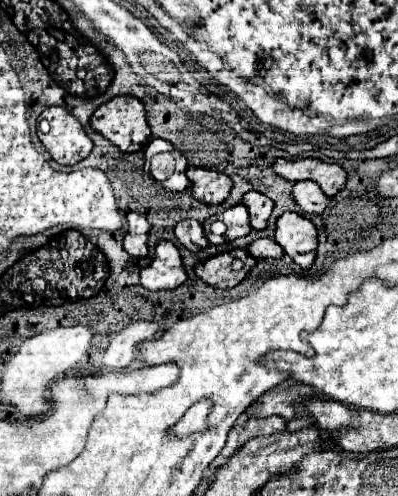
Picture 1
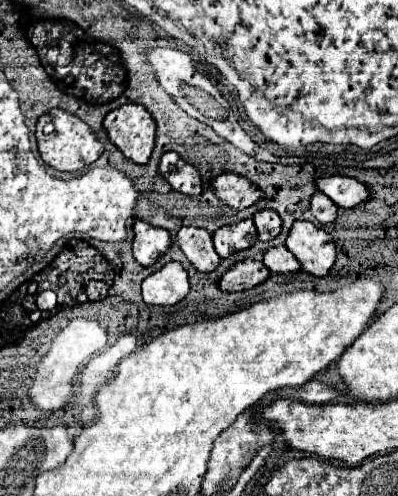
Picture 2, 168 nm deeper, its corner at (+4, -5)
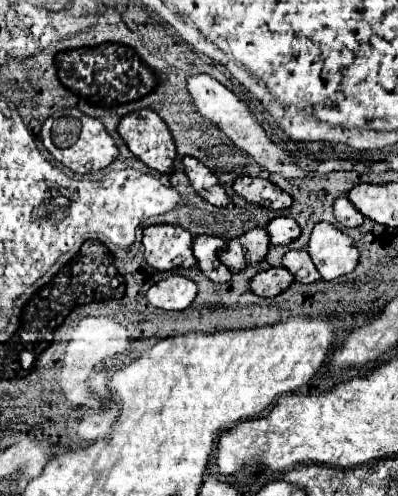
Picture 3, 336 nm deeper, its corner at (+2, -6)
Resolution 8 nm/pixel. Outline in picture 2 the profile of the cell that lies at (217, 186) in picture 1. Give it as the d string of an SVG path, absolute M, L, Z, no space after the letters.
M221 173L219 177L211 179L211 189L213 193L225 201L225 205L229 205L231 209L245 209L249 205L253 205L255 201L259 201L263 197L263 193L249 183L247 179L243 179L237 173Z

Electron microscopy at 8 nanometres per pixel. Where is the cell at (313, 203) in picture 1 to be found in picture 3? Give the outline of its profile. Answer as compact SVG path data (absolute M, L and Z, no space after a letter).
M347 196L337 198L335 216L337 216L337 222L343 224L345 228L357 228L357 226L361 226L365 222L365 216L359 214L359 210L355 210L351 206L351 200Z

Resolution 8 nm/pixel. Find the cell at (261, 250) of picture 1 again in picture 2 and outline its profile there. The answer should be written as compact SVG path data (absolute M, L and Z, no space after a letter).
M285 245L267 249L263 253L263 263L271 273L295 273L301 269L295 255Z

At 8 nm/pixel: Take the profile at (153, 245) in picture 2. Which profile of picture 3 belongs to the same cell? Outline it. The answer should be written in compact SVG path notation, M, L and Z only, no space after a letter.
M147 226L143 230L143 246L147 264L159 272L197 266L193 256L193 236L181 226Z

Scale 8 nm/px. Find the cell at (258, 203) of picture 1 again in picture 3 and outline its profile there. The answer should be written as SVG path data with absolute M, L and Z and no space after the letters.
M281 216L281 218L271 220L267 224L267 232L269 232L271 244L283 244L283 246L291 244L301 234L299 224L293 218L287 218L287 216Z

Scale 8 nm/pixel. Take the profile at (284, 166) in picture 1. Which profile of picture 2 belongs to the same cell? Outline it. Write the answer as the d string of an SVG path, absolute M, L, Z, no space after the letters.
M331 175L331 177L317 177L317 189L325 193L337 207L355 207L357 203L369 197L369 191L363 183L353 177Z

